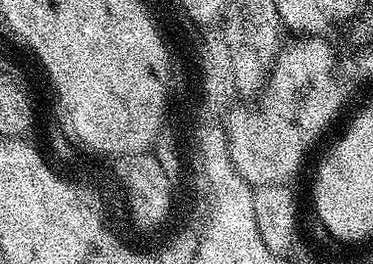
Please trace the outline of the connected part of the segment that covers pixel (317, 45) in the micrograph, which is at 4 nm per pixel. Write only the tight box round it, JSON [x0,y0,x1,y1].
[224,35,350,187]

